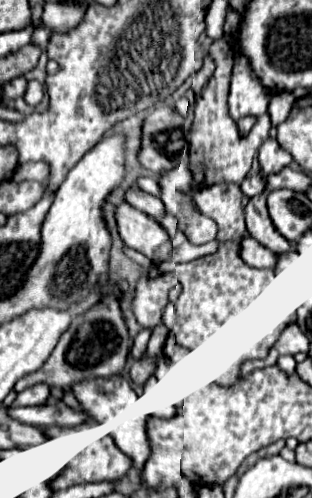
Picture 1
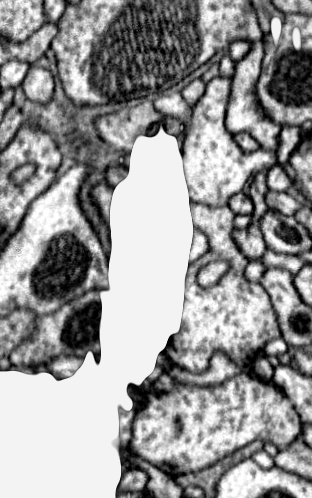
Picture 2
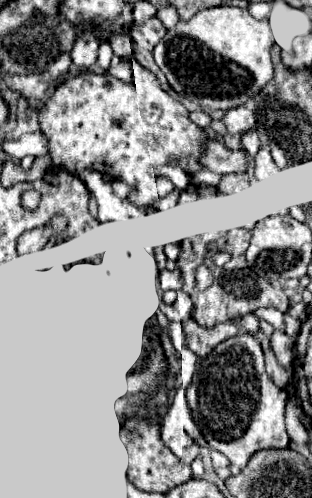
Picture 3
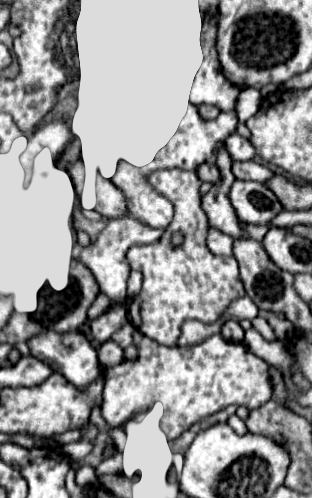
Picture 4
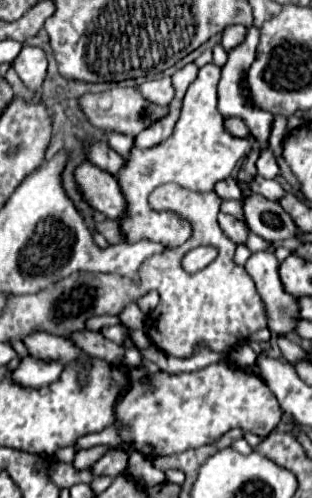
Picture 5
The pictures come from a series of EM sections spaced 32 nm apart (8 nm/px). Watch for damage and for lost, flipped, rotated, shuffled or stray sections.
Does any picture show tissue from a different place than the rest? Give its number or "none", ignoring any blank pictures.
3

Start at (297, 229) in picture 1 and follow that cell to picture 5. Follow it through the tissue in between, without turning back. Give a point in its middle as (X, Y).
(266, 219)

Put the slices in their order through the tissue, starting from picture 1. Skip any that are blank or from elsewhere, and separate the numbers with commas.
1, 4, 2, 5

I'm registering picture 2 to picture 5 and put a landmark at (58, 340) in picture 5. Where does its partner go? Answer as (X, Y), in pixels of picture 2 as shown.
(75, 360)

